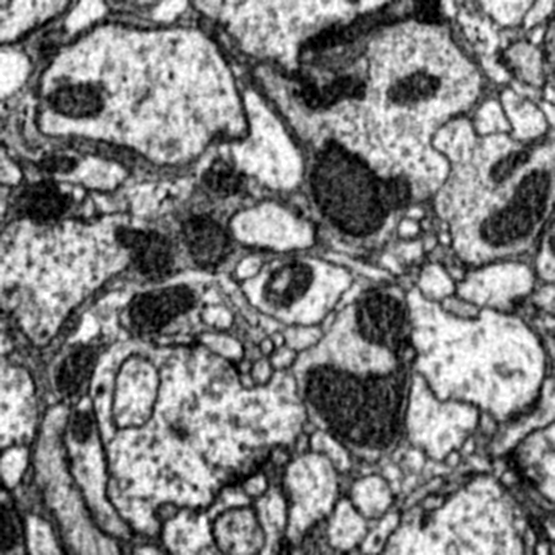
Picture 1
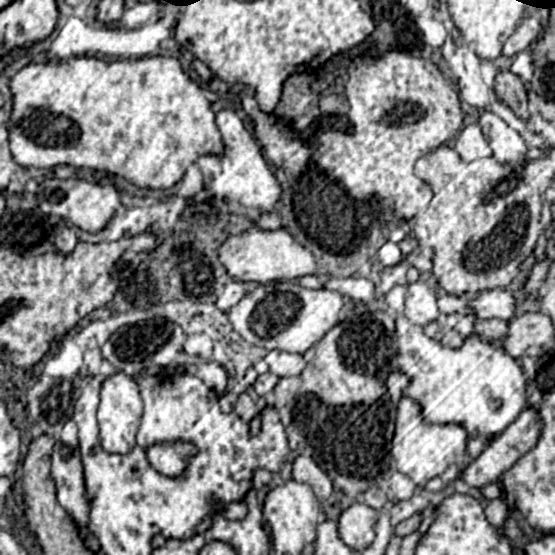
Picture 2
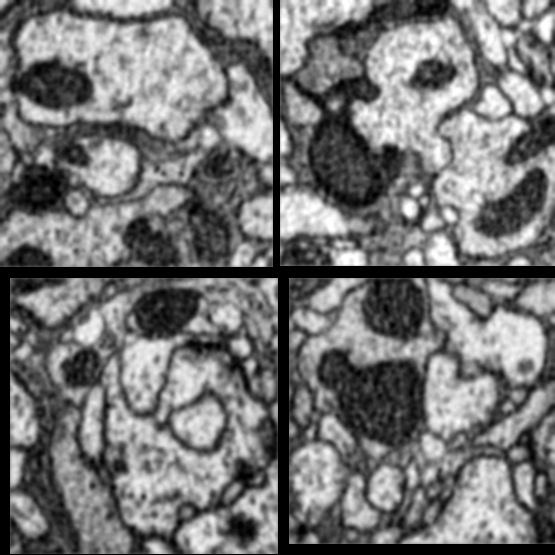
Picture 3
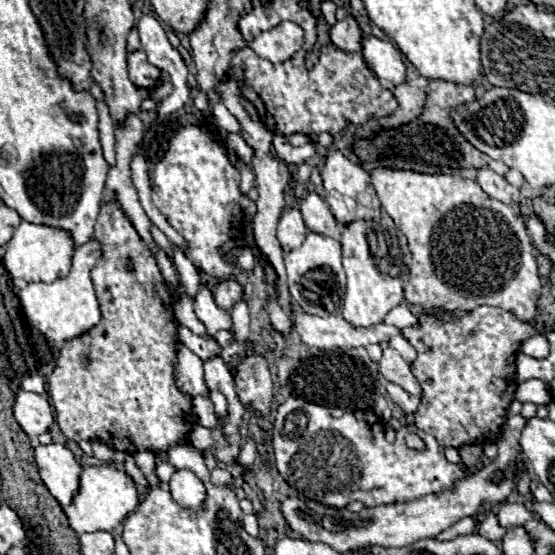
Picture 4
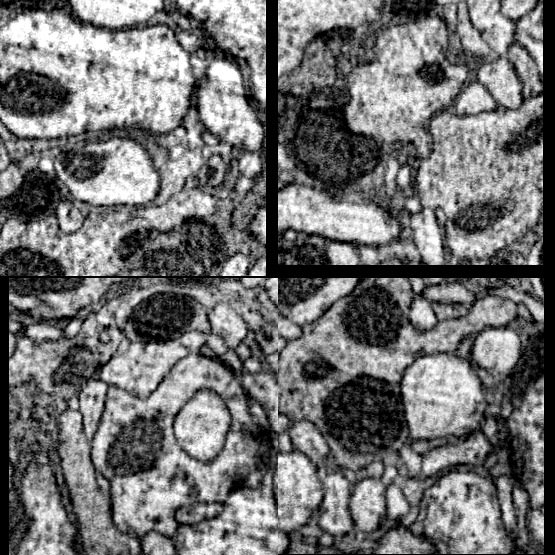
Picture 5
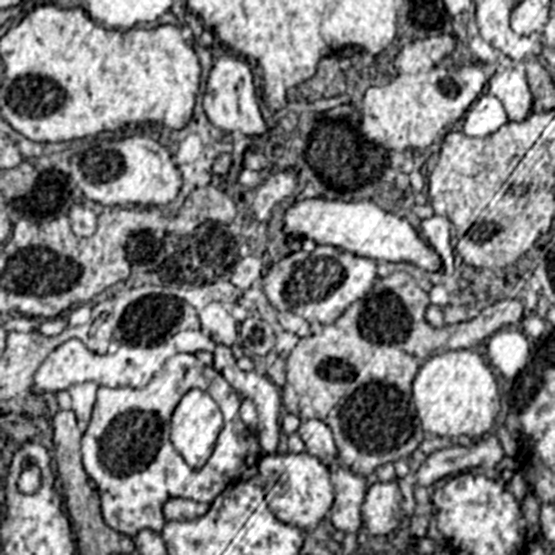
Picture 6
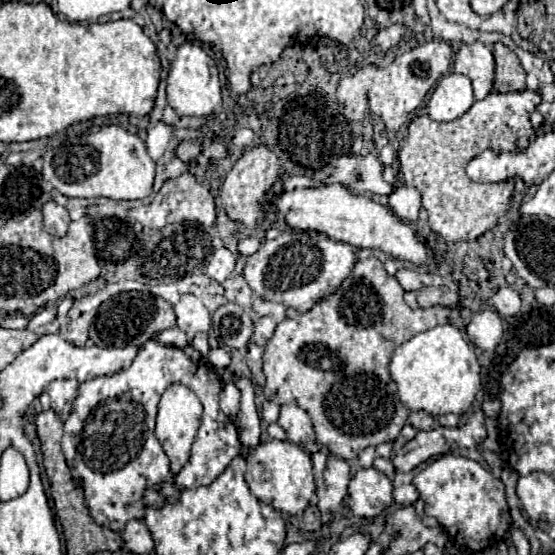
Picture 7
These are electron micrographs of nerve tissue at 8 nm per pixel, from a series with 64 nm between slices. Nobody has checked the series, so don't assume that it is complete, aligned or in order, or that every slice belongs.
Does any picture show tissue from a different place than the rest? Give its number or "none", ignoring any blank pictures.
4

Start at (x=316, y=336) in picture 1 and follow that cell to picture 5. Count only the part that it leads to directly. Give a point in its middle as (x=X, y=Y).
(x=282, y=327)

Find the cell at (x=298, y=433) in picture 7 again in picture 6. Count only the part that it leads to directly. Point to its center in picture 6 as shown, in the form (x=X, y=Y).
(x=319, y=439)

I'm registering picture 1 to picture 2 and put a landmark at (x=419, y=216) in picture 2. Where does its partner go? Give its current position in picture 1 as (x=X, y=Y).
(x=437, y=188)

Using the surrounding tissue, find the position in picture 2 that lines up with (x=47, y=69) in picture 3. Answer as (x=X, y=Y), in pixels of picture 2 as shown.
(x=34, y=111)

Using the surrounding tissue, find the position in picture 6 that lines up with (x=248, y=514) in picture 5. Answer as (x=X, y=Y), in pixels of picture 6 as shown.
(x=239, y=514)

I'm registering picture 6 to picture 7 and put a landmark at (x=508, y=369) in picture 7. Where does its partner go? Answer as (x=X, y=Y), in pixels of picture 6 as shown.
(x=529, y=391)

